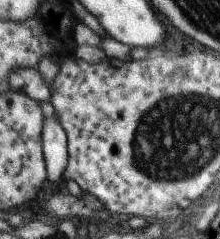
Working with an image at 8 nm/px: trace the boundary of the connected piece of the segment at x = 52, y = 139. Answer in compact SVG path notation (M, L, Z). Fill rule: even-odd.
M39 102L45 115L41 129L41 148L47 169L47 180L56 185L64 181L63 171L67 162L67 137L64 128L53 118L50 102Z

